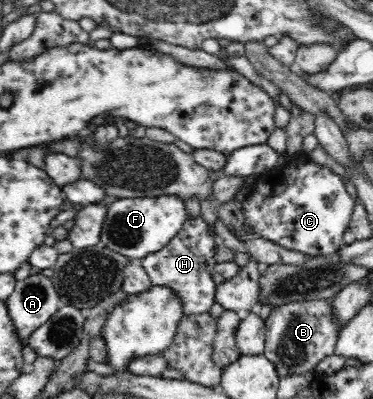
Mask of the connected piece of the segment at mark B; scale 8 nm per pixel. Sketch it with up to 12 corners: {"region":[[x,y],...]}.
{"region":[[330,300],[288,303],[265,321],[278,377],[334,355]]}

